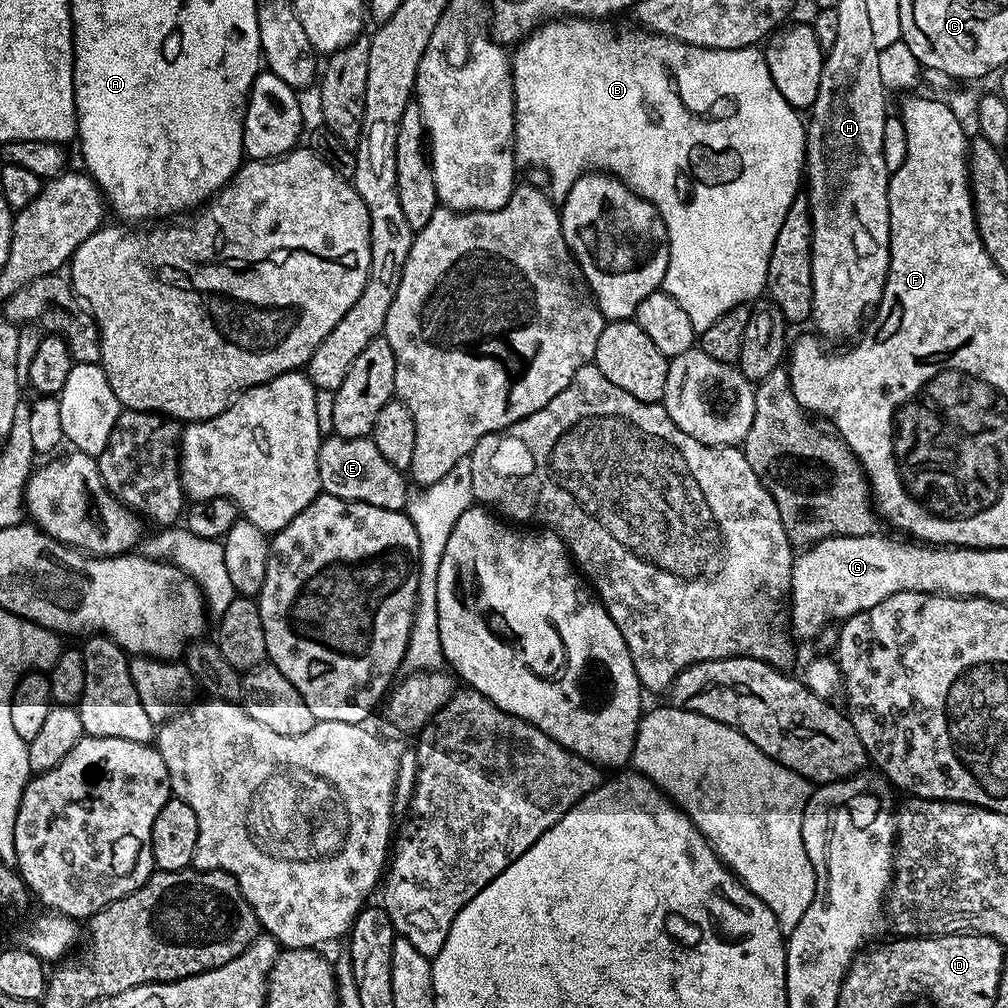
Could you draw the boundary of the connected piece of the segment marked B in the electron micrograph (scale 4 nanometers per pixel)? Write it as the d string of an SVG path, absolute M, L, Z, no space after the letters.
M557 18L547 21L546 27L538 26L532 33L525 36L519 44L515 45L514 51L510 56L510 63L512 65L512 93L514 94L514 110L516 111L514 134L512 135L512 151L516 153L516 162L521 169L541 168L541 170L548 175L548 184L546 183L546 188L553 201L563 202L566 198L566 194L570 190L570 186L574 186L574 182L579 176L583 176L593 170L599 170L605 174L615 176L616 179L622 181L627 188L631 188L633 192L637 192L643 200L655 206L668 231L668 265L666 266L666 274L664 275L664 283L662 285L663 291L668 292L670 298L674 298L674 302L678 302L678 306L682 306L682 310L686 310L686 314L690 318L690 326L694 326L694 330L699 334L705 332L713 322L718 322L718 318L722 318L722 314L726 314L726 310L730 310L739 304L751 305L765 295L768 287L770 250L774 250L774 238L778 238L778 230L782 230L782 221L786 219L786 214L790 210L794 198L802 188L802 173L806 168L806 124L802 119L801 113L797 111L797 109L792 108L790 102L786 102L786 98L782 98L782 94L778 94L778 86L774 86L774 78L770 78L770 70L764 61L764 53L759 47L731 48L730 50L722 50L721 48L699 48L693 44L683 44L681 40L672 40L668 36L657 36L656 33L647 30L635 31L636 32L630 33L625 40L612 40L612 28L608 25L608 22L605 22L603 19Z

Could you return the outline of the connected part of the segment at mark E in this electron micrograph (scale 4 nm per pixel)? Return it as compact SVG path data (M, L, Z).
M328 434L320 441L318 450L318 478L320 487L327 495L350 502L366 502L382 510L405 511L410 499L409 481L399 468L390 466L386 458L374 446L371 438L342 438Z

